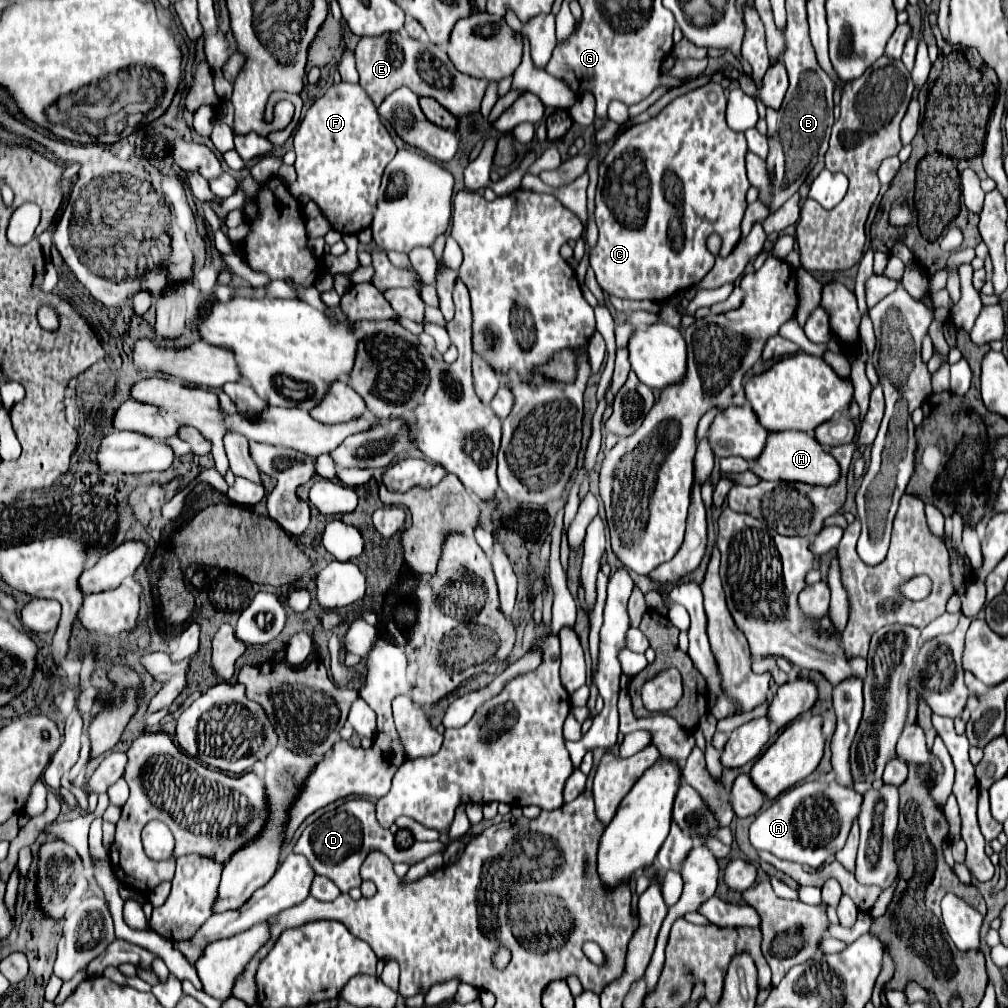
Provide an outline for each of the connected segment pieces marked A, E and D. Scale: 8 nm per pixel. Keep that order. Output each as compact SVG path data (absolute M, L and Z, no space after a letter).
M812 781L792 787L756 816L749 828L750 843L756 850L768 851L778 859L818 869L846 843L852 819L858 817L860 803L860 793L838 783Z
M400 31L382 33L378 37L362 37L356 45L356 67L360 75L360 85L366 89L374 105L380 105L384 97L390 95L394 89L408 85L408 89L412 89L418 97L436 99L456 117L478 113L488 85L486 79L474 79L456 71L442 47L416 41Z
M346 799L340 807L326 811L322 817L318 817L312 825L308 825L300 839L294 845L294 853L304 855L316 875L326 875L336 883L336 887L342 893L348 893L352 887L360 887L360 865L364 863L366 855L372 851L380 851L386 857L390 857L392 863L420 863L428 855L434 855L436 851L442 851L446 845L442 841L426 841L426 843L414 843L408 849L398 849L392 837L390 829L382 829L376 821L374 803L366 799Z

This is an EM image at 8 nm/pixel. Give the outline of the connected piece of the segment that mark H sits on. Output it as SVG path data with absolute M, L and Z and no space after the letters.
M770 431L766 449L754 459L752 473L764 481L802 481L812 485L832 485L840 477L840 467L832 455L808 433L802 431Z

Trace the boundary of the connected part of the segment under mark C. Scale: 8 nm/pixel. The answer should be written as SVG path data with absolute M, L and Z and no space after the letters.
M706 83L702 87L696 87L684 95L678 95L674 101L670 101L656 117L652 117L646 123L638 123L632 129L628 129L624 135L620 135L612 149L608 151L608 155L602 159L600 163L600 177L598 177L598 187L596 187L596 225L598 225L598 243L596 247L590 251L590 265L596 273L598 285L602 287L602 291L606 291L608 295L614 297L622 297L622 299L648 299L654 303L664 303L670 297L674 297L674 293L682 293L694 285L698 285L706 273L714 267L714 255L708 251L706 247L706 239L712 233L718 233L722 237L722 249L720 249L720 257L728 257L732 253L732 249L736 247L736 243L742 237L742 217L746 211L746 191L750 187L748 177L746 177L746 169L744 169L744 155L746 155L746 139L744 133L736 133L726 125L726 97L724 97L724 89L720 87L720 83Z

